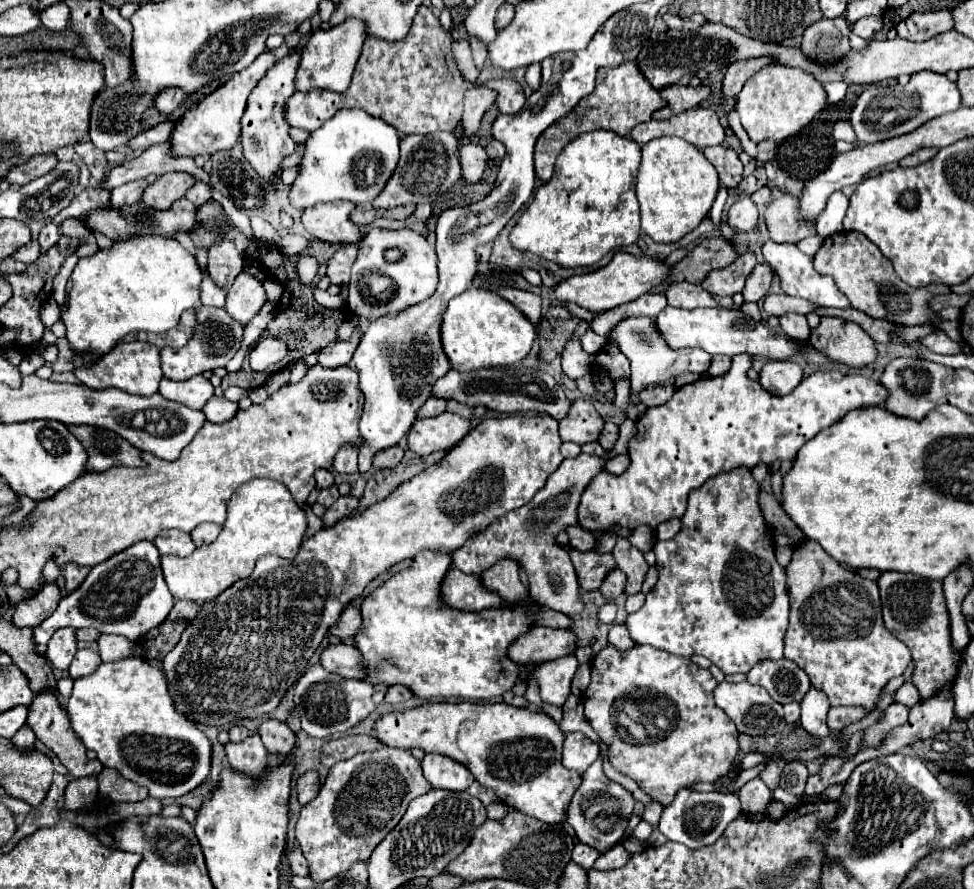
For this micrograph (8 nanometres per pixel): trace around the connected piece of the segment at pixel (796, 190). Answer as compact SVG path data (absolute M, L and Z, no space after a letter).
M789 177L784 186L783 198L773 200L765 212L765 222L775 242L799 242L807 236L815 236L817 230L811 222L799 219L799 197L804 181Z

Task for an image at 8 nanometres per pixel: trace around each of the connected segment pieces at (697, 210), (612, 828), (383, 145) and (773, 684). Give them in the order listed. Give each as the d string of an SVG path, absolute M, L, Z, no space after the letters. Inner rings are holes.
M657 138L641 148L643 160L637 174L641 228L655 242L677 242L707 218L719 190L719 178L705 154L681 138Z
M597 760L595 764L591 764L591 768L587 768L587 772L583 774L583 784L579 788L579 792L575 792L571 804L569 804L569 814L567 814L567 822L575 828L575 834L579 838L579 842L595 848L599 854L605 854L607 850L611 850L625 834L627 822L633 814L633 806L635 806L635 798L631 796L629 790L625 790L621 784L611 782L607 778L607 784L599 784L599 780L603 776L599 776L601 770L601 762Z
M339 110L329 122L319 130L311 132L305 142L305 156L301 162L301 172L289 190L289 200L295 208L311 208L317 202L335 202L351 200L355 204L369 204L383 190L385 182L393 174L399 160L399 136L393 126L381 118L373 118L363 110ZM363 156L377 158L381 168L373 186L359 186L359 180L353 176L353 166Z
M781 658L781 660L763 660L755 664L749 670L747 680L751 684L763 686L775 700L783 702L783 694L789 694L789 680L805 680L805 676L807 674L803 674L803 670L795 666L795 662Z

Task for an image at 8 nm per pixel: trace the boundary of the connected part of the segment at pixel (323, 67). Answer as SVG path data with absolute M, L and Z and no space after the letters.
M353 18L345 20L339 26L333 26L331 30L313 32L313 36L303 46L303 52L301 52L301 62L299 62L297 74L295 74L295 88L299 92L307 92L307 88L345 92L351 84L351 74L353 74L353 68L361 54L365 36L367 34L365 34L363 22L353 20Z

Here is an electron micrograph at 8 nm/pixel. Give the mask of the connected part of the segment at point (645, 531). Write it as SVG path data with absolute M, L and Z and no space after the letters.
M639 526L639 530L633 530L633 534L629 536L629 542L641 552L649 552L655 544L655 532L649 526Z

